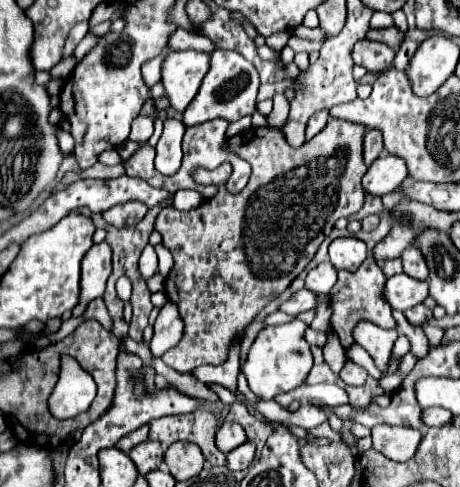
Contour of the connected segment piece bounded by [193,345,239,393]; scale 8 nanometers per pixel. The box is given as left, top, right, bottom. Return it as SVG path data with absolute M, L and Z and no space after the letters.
M235 345L227 363L221 367L197 367L193 375L203 383L219 383L231 393L237 393L237 375L239 375L239 347Z

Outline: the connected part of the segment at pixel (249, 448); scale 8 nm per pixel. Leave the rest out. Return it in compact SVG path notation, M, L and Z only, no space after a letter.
M245 441L245 445L239 445L227 453L227 467L231 471L247 469L253 463L253 457L255 457L255 445Z

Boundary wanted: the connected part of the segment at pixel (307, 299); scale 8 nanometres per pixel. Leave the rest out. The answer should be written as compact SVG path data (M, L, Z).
M301 289L287 303L281 305L281 311L289 313L289 315L299 315L299 313L315 309L315 307L317 307L317 295L311 293L309 289Z

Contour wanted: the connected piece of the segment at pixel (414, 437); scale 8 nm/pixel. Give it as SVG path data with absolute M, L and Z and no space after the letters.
M377 425L371 429L373 447L387 458L406 462L417 453L423 433L406 426Z

